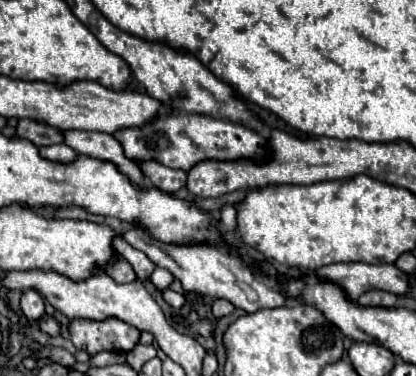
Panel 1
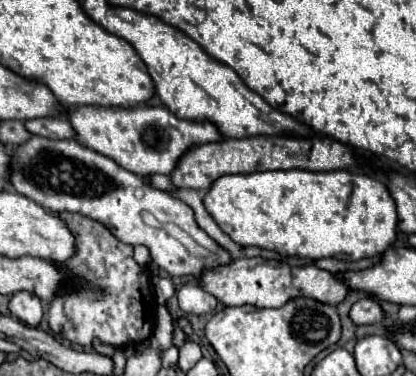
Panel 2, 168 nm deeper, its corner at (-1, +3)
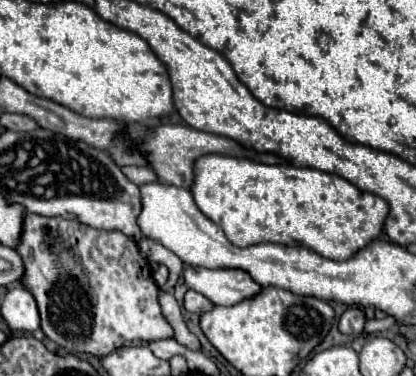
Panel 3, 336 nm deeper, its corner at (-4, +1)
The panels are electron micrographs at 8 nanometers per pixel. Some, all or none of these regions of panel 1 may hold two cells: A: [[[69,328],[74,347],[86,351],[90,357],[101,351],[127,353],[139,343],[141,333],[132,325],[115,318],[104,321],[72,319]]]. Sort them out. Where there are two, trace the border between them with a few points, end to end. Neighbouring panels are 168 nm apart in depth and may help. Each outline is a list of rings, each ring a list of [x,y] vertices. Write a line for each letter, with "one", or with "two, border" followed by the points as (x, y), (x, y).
A: one

